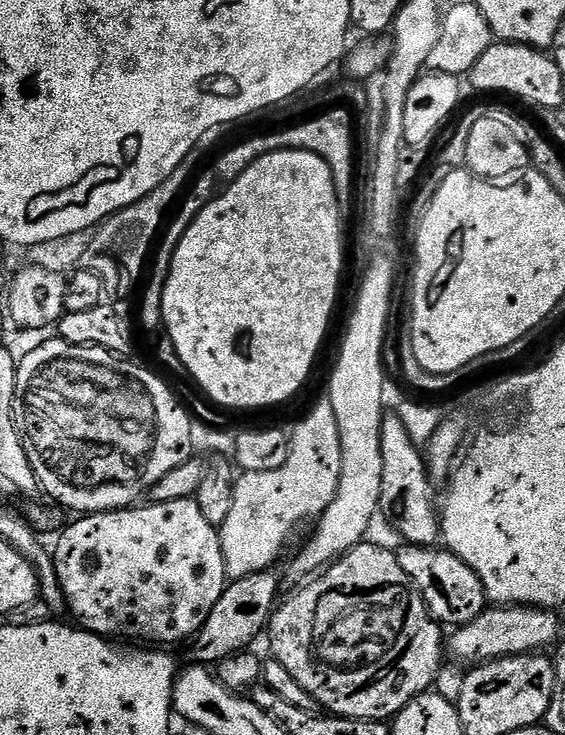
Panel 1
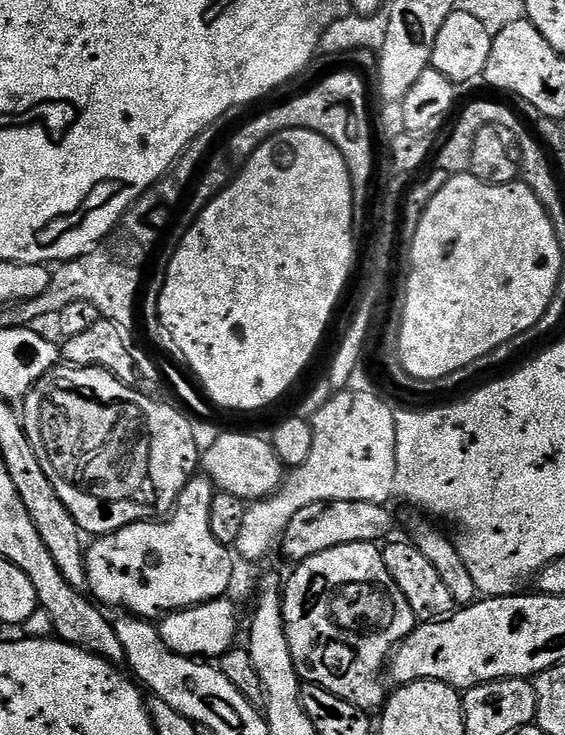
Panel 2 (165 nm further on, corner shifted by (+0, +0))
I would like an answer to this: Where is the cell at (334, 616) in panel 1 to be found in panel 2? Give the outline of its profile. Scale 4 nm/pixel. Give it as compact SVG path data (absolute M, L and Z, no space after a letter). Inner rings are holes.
M351 544L350 546L334 546L334 550L326 550L322 554L314 554L314 558L301 560L295 565L292 577L286 580L282 588L282 599L284 601L284 629L286 630L286 642L290 642L290 654L294 658L296 673L305 684L322 686L330 694L358 706L362 711L369 714L383 709L386 703L386 691L384 684L380 681L380 671L385 671L386 661L397 644L401 644L409 634L418 627L418 621L414 610L410 610L410 602L406 602L406 594L398 590L398 582L390 578L390 570L386 570L383 551L376 544Z

